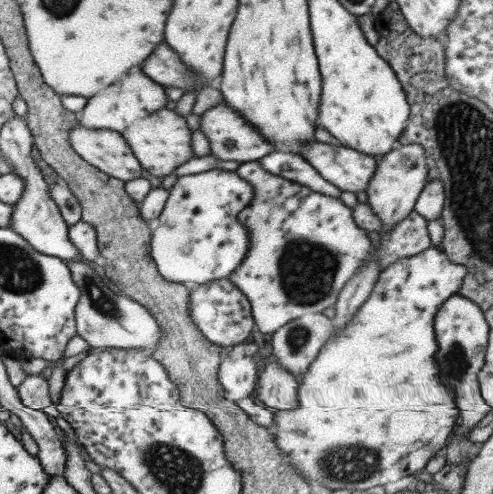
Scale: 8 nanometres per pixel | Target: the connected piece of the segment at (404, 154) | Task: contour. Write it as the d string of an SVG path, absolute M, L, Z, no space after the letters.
M418 143L397 146L378 159L374 178L368 182L366 188L367 204L372 211L380 217L382 228L376 230L382 240L382 233L390 231L396 223L406 218L414 211L414 207L422 189L428 181L428 164L426 164L426 151Z

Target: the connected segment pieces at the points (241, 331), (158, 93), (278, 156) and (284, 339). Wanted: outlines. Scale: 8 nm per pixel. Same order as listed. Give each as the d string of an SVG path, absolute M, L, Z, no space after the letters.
M229 279L206 282L190 289L190 316L203 337L220 347L234 347L254 330L254 319L248 297Z
M144 72L126 74L126 80L110 85L87 100L87 104L79 113L78 123L84 128L90 128L90 131L110 130L123 134L130 124L134 124L140 118L164 110L168 100L164 86L154 82Z
M272 151L272 153L258 160L262 168L268 174L278 174L280 178L298 182L298 184L307 186L320 194L340 198L341 190L334 184L324 180L318 171L304 159L304 157L291 152Z
M323 313L305 314L288 322L282 328L278 328L272 334L273 356L277 359L278 365L286 370L286 373L291 373L294 377L303 376L331 338L332 332L331 318L326 317Z

